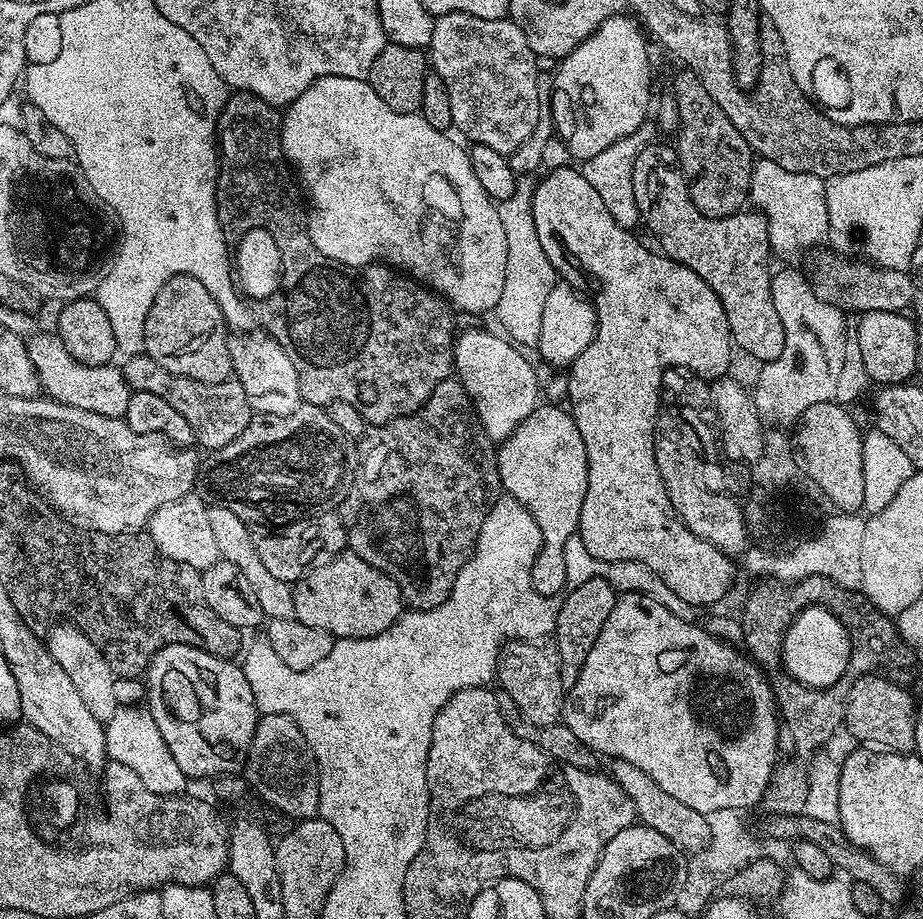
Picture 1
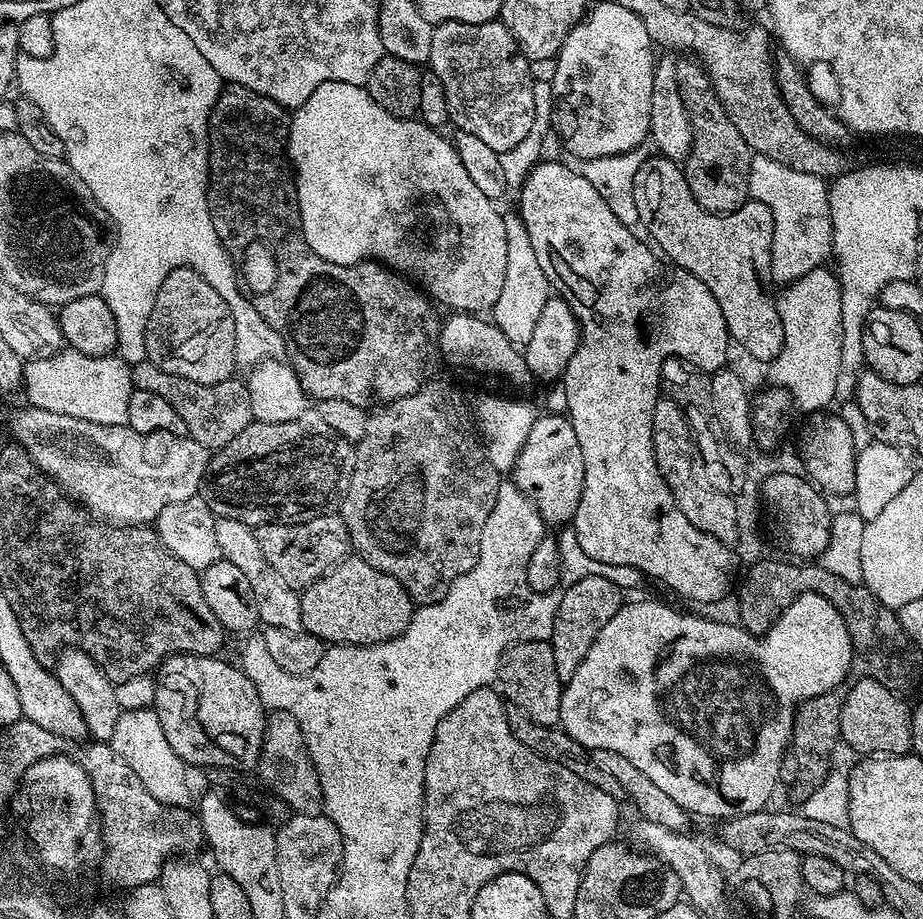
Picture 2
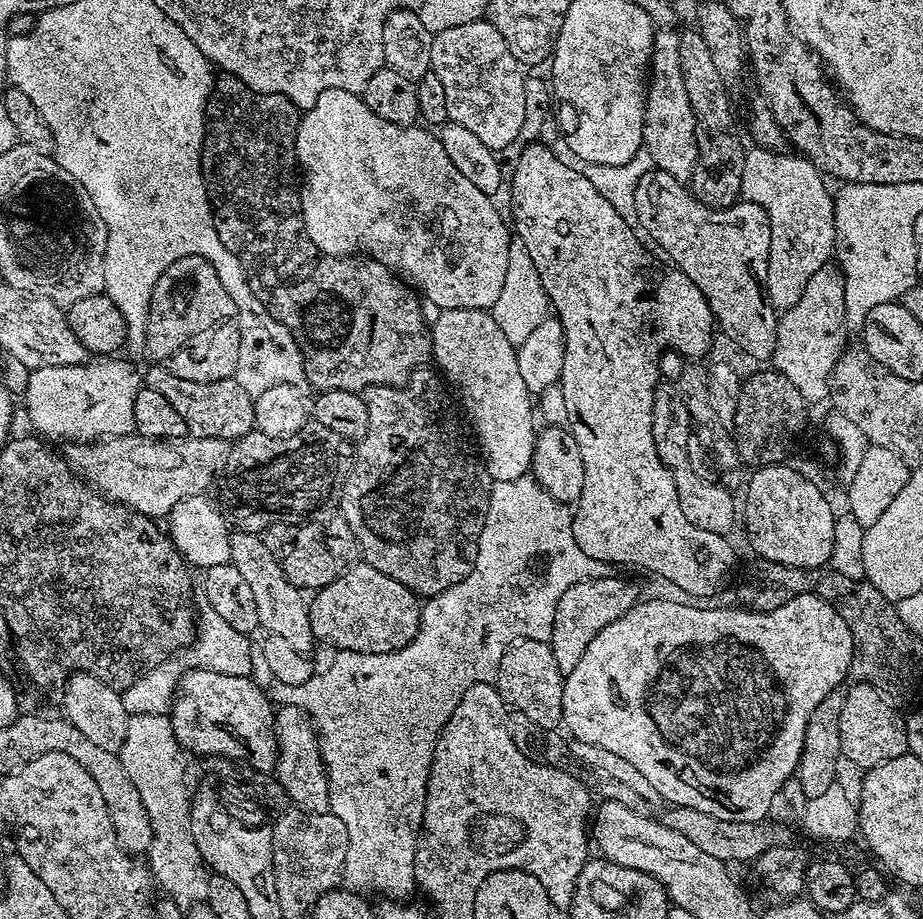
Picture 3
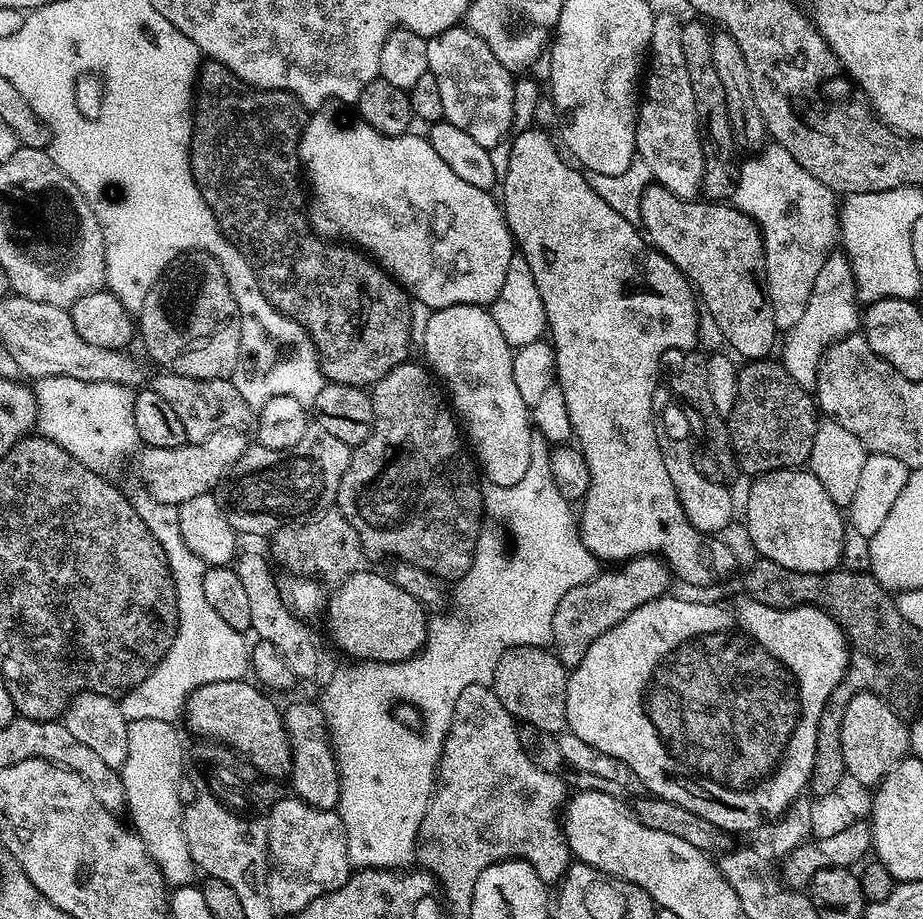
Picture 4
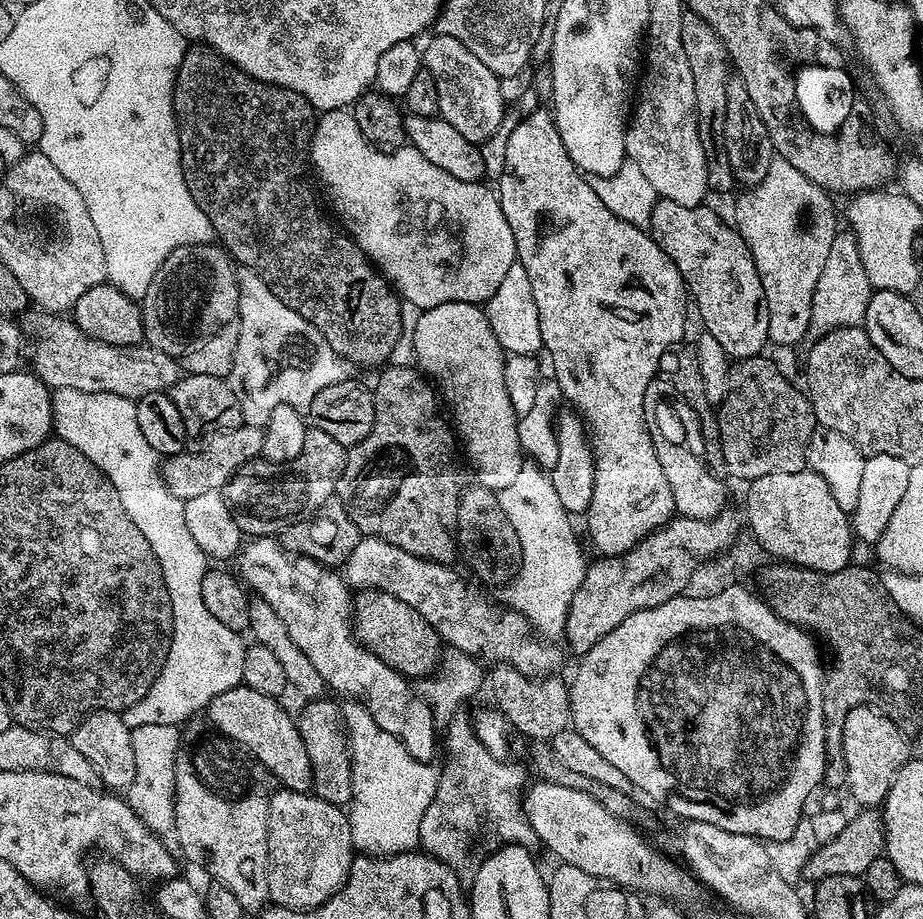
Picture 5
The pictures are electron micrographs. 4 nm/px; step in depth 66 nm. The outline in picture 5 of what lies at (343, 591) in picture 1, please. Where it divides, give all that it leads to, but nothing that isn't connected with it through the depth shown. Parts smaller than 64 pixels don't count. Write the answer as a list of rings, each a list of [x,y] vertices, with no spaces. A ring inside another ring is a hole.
[[[377,588],[357,591],[352,605],[352,626],[356,639],[366,650],[382,658],[386,666],[405,678],[427,677],[435,673],[441,663],[442,641],[438,633],[430,626],[430,622],[426,622],[426,618],[422,618],[422,614],[418,614],[418,610],[406,606],[406,602],[394,594],[379,592]]]

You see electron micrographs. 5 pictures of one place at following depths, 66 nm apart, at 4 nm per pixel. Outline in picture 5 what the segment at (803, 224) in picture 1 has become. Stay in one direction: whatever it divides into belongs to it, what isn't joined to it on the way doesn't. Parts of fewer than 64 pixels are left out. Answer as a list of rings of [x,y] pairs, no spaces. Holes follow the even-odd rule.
[[[773,158],[770,170],[762,182],[751,185],[736,200],[734,227],[746,242],[754,258],[764,291],[764,305],[770,314],[769,341],[788,348],[805,335],[812,326],[814,286],[826,266],[830,246],[834,242],[838,225],[832,209],[833,197],[819,188],[806,174],[798,174],[790,162]],[[808,212],[808,225],[803,228],[800,219]]]

